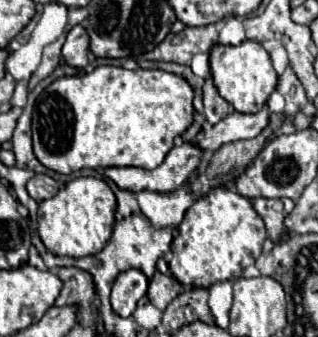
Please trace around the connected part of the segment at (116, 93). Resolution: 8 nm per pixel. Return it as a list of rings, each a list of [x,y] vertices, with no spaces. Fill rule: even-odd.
[[[98,66],[88,74],[58,78],[34,106],[34,154],[58,174],[82,168],[156,168],[174,146],[174,138],[192,124],[192,98],[194,90],[182,76],[158,69]]]

